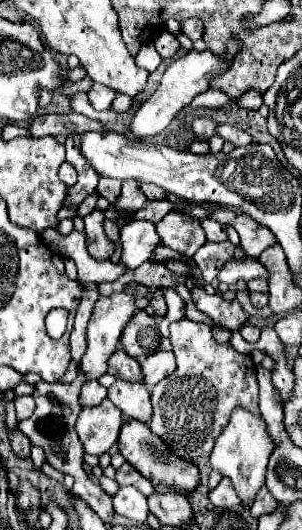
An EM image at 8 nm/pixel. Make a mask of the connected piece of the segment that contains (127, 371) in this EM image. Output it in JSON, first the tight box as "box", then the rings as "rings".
{"box":[107,347,143,381],"rings":[[[121,347],[113,353],[113,357],[107,363],[109,363],[109,373],[115,375],[117,379],[129,379],[129,381],[141,381],[143,379],[137,359],[129,357]]]}

